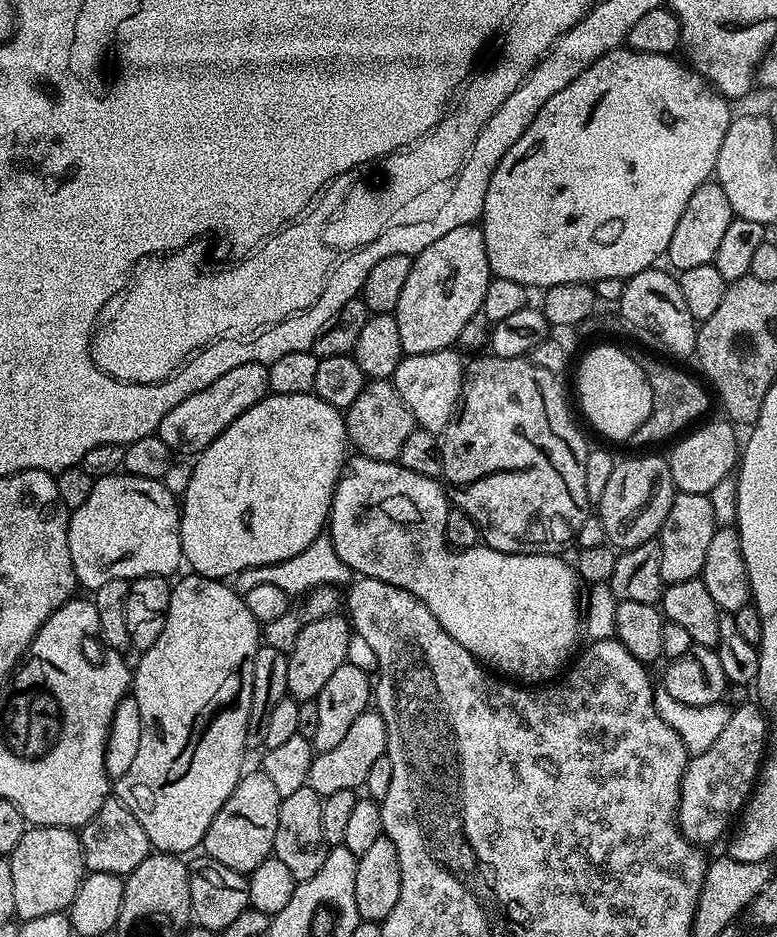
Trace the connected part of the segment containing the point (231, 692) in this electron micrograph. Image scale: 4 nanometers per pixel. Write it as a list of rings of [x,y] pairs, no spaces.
[[[195,574],[187,575],[181,575],[179,577],[181,580],[172,584],[166,626],[162,626],[162,634],[158,634],[158,642],[154,642],[154,646],[143,649],[141,656],[144,657],[134,664],[130,692],[131,695],[136,695],[136,712],[140,715],[140,737],[136,740],[136,753],[133,754],[128,769],[121,774],[120,781],[117,784],[115,781],[114,784],[114,796],[133,812],[134,818],[138,820],[142,830],[145,831],[151,847],[158,852],[173,854],[185,854],[184,852],[190,851],[191,848],[199,849],[203,845],[206,830],[210,826],[210,822],[214,822],[214,814],[218,814],[218,810],[222,810],[226,798],[230,798],[234,786],[241,778],[242,769],[245,767],[245,765],[243,766],[244,752],[246,753],[248,748],[246,730],[250,714],[250,694],[254,682],[254,658],[262,643],[262,626],[254,618],[254,614],[250,614],[243,595],[237,592],[235,587],[229,586],[223,579],[212,579]]]

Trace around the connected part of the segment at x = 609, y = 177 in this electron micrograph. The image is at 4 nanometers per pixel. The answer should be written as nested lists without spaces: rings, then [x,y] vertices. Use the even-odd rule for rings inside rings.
[[[621,46],[598,58],[566,90],[558,90],[546,106],[538,110],[538,118],[526,126],[526,134],[506,150],[506,158],[498,162],[498,170],[490,178],[490,190],[486,190],[482,229],[485,236],[486,258],[489,259],[489,270],[493,277],[509,279],[531,286],[533,289],[547,290],[556,284],[579,285],[579,280],[595,282],[602,278],[618,278],[627,280],[629,276],[653,267],[656,260],[667,253],[670,238],[674,238],[674,226],[678,226],[678,218],[682,218],[682,210],[686,210],[686,202],[690,202],[690,194],[698,190],[698,186],[709,183],[716,171],[718,150],[722,150],[722,138],[726,138],[726,130],[732,125],[734,112],[728,109],[729,101],[721,96],[704,77],[693,70],[687,63],[672,56],[662,54],[642,54],[632,48]]]

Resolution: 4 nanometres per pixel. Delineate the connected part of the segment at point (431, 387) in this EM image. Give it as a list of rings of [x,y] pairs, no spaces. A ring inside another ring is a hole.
[[[445,350],[405,356],[401,360],[394,377],[394,385],[421,429],[437,434],[443,433],[444,427],[456,413],[464,385],[465,365],[462,360],[460,364],[460,357],[462,356],[459,351]]]

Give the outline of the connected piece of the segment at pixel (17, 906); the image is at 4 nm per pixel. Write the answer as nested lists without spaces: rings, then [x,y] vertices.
[[[29,827],[28,832],[22,834],[22,842],[14,846],[10,859],[14,870],[14,910],[21,921],[42,918],[46,914],[55,912],[69,911],[75,895],[78,894],[80,884],[86,877],[81,837],[73,829]]]

